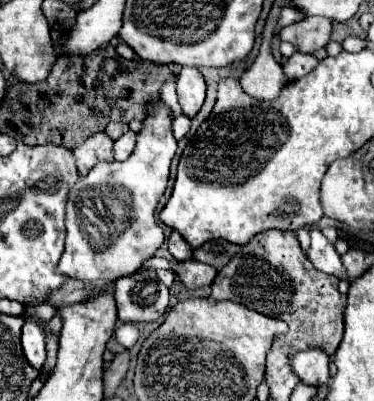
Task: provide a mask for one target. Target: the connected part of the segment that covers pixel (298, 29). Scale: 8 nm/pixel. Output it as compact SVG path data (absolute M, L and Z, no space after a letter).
M305 17L299 23L293 23L289 27L283 27L279 31L281 41L289 41L297 47L301 53L313 53L317 49L323 49L331 39L333 23L325 17Z

